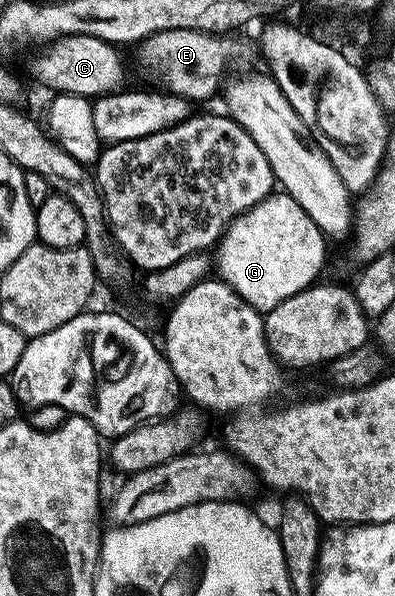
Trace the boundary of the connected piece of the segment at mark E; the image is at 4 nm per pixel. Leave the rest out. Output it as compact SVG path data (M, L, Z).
M174 29L161 31L143 39L140 50L146 54L152 70L158 74L167 92L182 96L187 101L206 99L214 95L223 86L222 74L230 63L230 58L237 53L238 47L233 38L223 37L218 33L208 31L193 31L192 29Z

